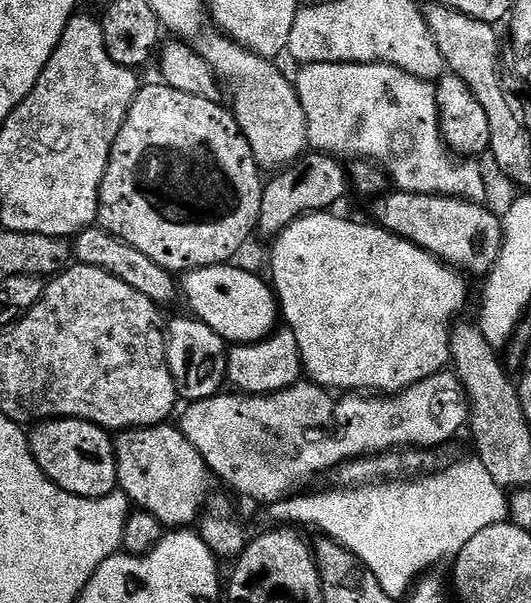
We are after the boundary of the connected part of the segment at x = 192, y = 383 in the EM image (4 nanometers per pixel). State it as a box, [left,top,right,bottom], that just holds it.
[165,314,229,402]

